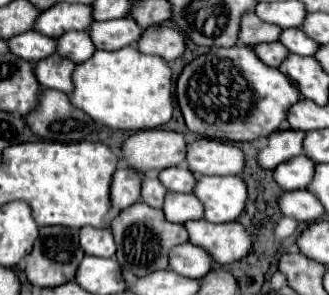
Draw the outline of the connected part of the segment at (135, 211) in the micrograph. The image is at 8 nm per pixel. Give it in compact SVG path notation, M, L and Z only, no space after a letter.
M135 203L123 209L111 223L111 231L117 243L117 261L123 269L133 275L147 275L147 271L167 269L167 255L171 247L187 241L187 231L183 225L169 223L161 209L147 207L145 203Z

